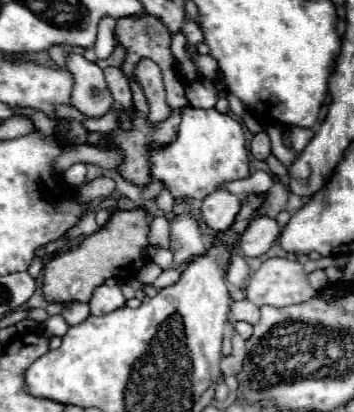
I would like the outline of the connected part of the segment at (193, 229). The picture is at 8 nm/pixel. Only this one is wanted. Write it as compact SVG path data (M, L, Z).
M190 214L174 218L170 228L170 252L174 254L174 270L178 270L184 262L206 254L204 236L198 230L198 222Z

